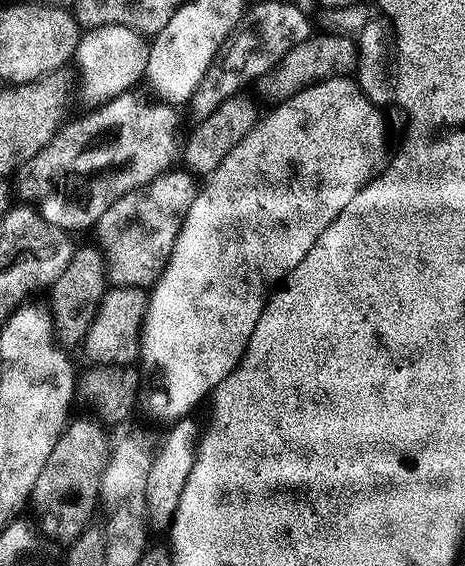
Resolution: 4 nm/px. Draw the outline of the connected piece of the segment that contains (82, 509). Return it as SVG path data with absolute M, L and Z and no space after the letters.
M86 416L71 419L56 446L52 446L52 454L48 454L40 478L36 478L30 500L38 511L41 531L55 541L72 542L85 528L91 527L94 508L96 512L100 504L100 482L110 461L112 440L106 437L105 431L107 429L97 419L89 420Z

